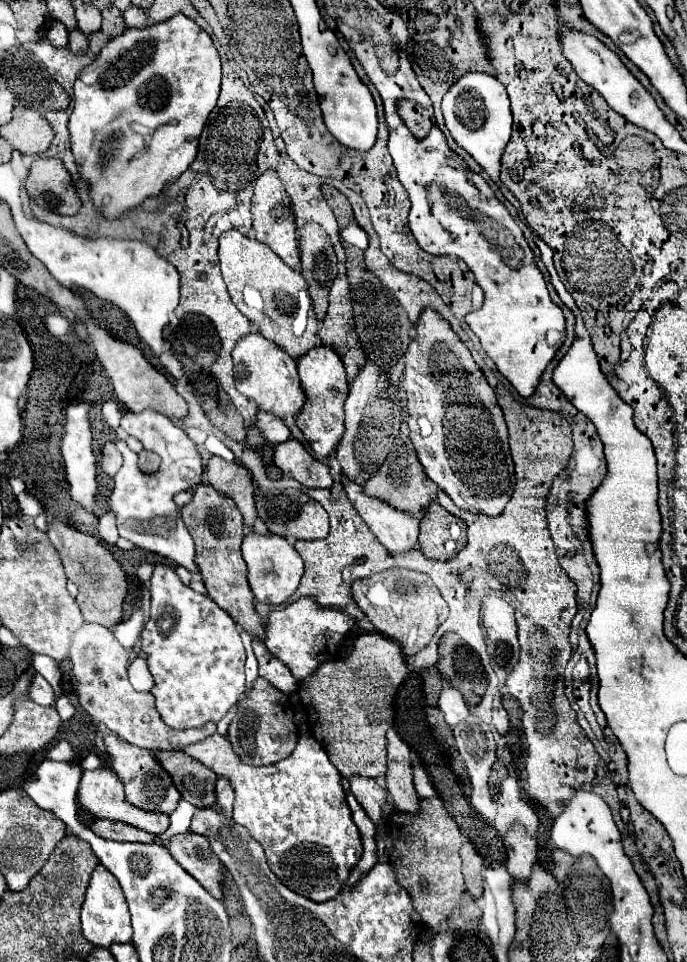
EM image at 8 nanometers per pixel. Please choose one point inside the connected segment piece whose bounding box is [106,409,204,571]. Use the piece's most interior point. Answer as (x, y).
(142, 504)

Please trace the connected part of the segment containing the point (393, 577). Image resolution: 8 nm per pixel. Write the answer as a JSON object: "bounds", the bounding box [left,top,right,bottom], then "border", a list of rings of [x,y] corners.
{"bounds":[352,569,448,657],"border":[[[388,569],[368,579],[358,579],[352,583],[352,597],[378,633],[400,643],[406,657],[422,651],[430,643],[438,625],[448,617],[448,605],[430,577],[408,569]]]}

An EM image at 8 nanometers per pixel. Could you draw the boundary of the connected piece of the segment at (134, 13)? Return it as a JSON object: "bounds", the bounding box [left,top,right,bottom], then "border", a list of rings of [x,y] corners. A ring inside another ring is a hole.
{"bounds":[124,7,148,27],"border":[[[128,7],[128,9],[124,11],[124,23],[126,23],[126,27],[146,27],[148,15],[146,15],[144,9]]]}

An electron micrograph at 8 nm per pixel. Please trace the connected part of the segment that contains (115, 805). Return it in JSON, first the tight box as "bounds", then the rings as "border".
{"bounds":[78,767,170,835],"border":[[[98,767],[92,771],[84,771],[82,773],[82,781],[78,787],[78,801],[80,805],[90,811],[96,819],[108,819],[108,821],[122,821],[134,827],[140,827],[142,831],[148,831],[152,835],[162,835],[168,825],[170,819],[166,813],[154,813],[154,811],[140,811],[138,807],[132,807],[126,799],[124,799],[124,785],[120,783],[120,779],[116,779],[116,773],[110,767]]]}

